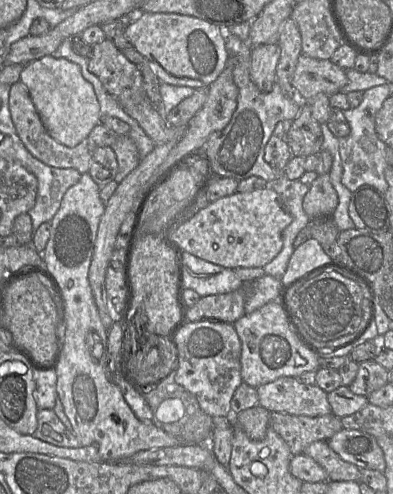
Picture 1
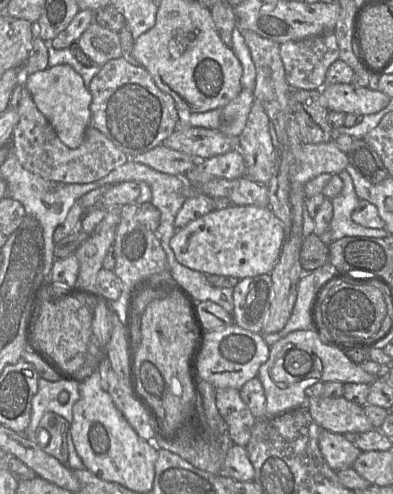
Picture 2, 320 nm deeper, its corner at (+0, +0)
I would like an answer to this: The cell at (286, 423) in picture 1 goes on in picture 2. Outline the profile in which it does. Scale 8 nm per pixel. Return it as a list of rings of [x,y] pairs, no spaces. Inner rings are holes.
[[[322,429],[319,435],[319,448],[327,464],[334,471],[352,468],[362,452],[349,442],[345,435]]]

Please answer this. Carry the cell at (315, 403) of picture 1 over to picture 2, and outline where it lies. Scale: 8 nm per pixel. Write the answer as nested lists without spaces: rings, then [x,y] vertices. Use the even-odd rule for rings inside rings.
[[[341,396],[308,398],[304,405],[314,421],[322,428],[334,433],[368,432],[374,428],[365,414],[363,406]]]

